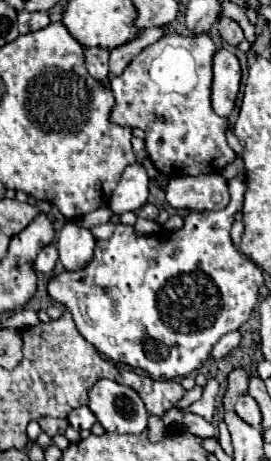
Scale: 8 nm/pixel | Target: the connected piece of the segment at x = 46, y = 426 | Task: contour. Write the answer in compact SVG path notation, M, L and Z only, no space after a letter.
M44 417L38 421L42 431L48 433L48 435L64 435L66 427L68 427L68 419L52 419L52 417Z

